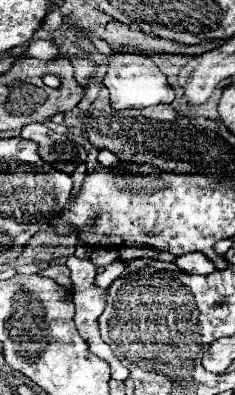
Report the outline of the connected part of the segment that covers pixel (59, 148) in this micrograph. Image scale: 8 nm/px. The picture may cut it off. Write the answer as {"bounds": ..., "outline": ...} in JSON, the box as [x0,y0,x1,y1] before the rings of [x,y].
{"bounds":[21,123,87,175],"outline":[[[31,123],[21,129],[23,139],[31,139],[39,145],[39,155],[45,159],[45,163],[57,167],[57,171],[63,171],[71,175],[77,165],[85,163],[87,149],[79,145],[77,141],[69,139],[67,135],[51,131],[43,123]]]}

